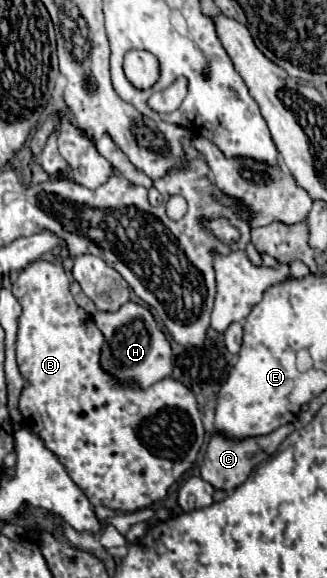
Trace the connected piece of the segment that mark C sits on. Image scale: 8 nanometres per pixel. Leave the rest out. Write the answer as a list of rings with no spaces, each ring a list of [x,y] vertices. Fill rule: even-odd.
[[[282,425],[280,429],[264,435],[264,437],[246,437],[246,439],[228,439],[222,433],[214,433],[210,435],[210,441],[206,443],[206,457],[204,457],[204,465],[200,467],[202,471],[202,479],[206,479],[214,489],[222,489],[222,491],[232,491],[238,485],[242,485],[246,481],[246,477],[250,475],[250,471],[254,469],[254,465],[270,459],[278,445],[294,431],[294,425]]]

